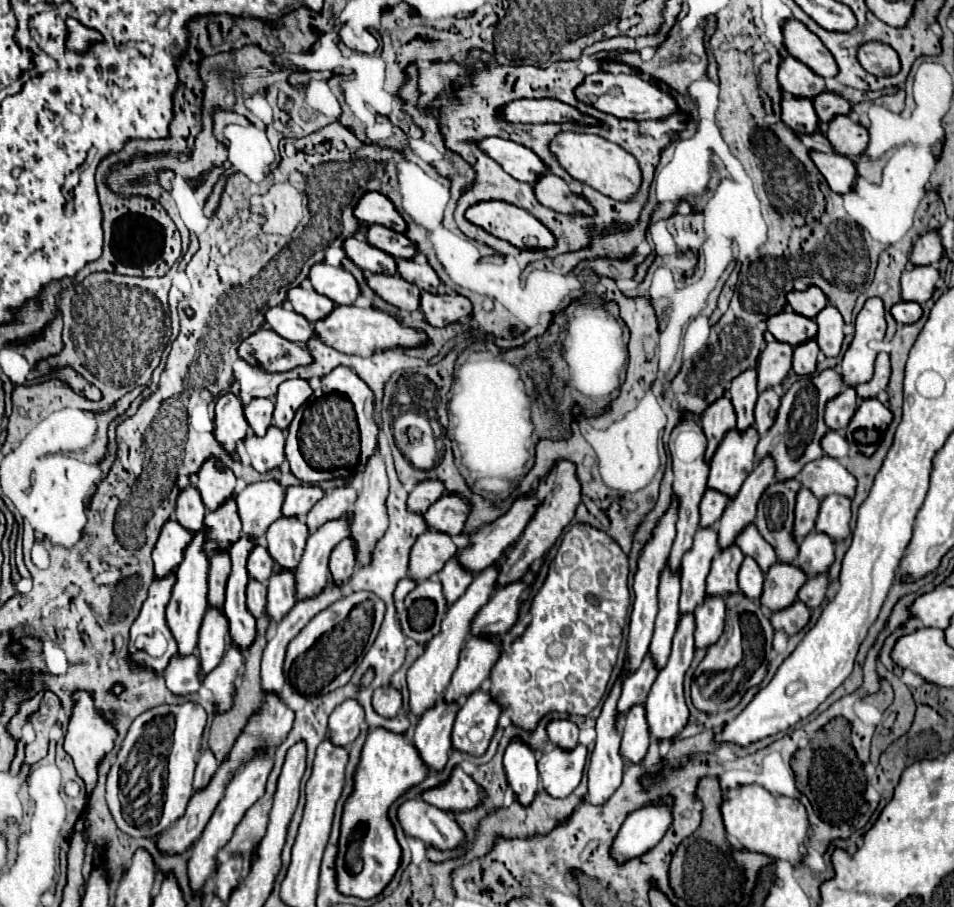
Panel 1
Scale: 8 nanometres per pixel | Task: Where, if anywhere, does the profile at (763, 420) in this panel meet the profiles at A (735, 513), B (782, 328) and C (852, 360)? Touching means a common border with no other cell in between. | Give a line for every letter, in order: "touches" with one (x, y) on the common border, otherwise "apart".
A: apart
B: apart
C: apart

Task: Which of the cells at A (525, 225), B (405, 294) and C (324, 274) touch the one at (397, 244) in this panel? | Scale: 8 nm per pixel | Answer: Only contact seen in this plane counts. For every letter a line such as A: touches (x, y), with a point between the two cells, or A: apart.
A: apart
B: apart
C: apart

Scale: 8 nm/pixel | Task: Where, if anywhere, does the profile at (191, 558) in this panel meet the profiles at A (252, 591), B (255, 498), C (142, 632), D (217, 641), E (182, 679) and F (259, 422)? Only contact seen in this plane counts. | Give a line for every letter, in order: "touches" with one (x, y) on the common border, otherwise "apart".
A: apart
B: apart
C: touches (165, 616)
D: touches (199, 628)
E: touches (185, 655)
F: apart

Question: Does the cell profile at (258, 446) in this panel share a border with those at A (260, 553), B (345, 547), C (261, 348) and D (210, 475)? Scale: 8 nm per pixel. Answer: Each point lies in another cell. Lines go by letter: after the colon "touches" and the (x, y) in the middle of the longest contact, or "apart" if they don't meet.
A: apart
B: apart
C: apart
D: apart

